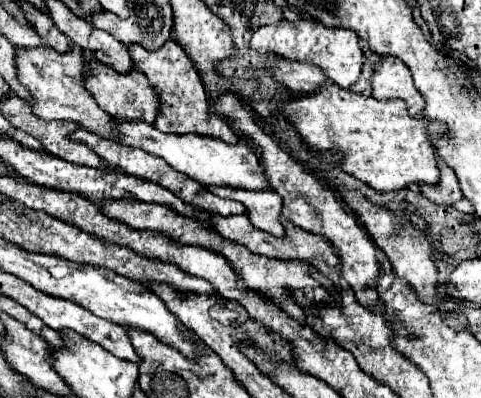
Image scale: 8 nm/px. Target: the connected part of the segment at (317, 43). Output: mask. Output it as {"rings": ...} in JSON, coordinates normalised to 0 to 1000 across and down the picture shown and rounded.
{"rings":[[[584,48],[576,58],[538,68],[522,93],[522,118],[534,123],[538,133],[568,128],[605,153],[651,158],[667,168],[676,188],[713,224],[726,224],[734,209],[742,209],[755,168],[755,123],[746,113],[742,83],[713,68],[676,68],[667,53],[655,48],[626,48],[626,53]]]}

